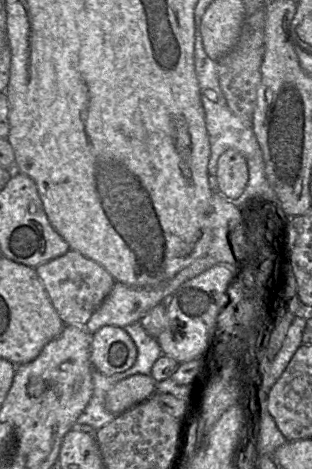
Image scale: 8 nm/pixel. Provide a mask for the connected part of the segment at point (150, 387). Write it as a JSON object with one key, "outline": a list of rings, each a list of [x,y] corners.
{"outline":[[[136,374],[118,382],[105,396],[105,408],[119,416],[148,400],[156,391],[157,382],[151,375]]]}

